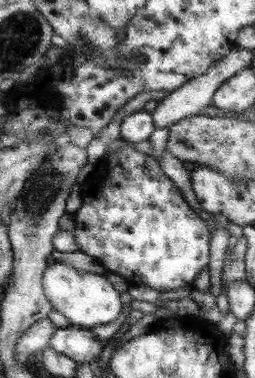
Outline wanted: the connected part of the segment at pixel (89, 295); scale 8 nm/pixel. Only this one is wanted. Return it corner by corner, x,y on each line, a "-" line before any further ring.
55,261
45,268
42,289
51,308
61,314
70,327
89,330
95,326
105,325
113,321
121,311
119,293
111,287
107,279
91,272
82,272
63,261

